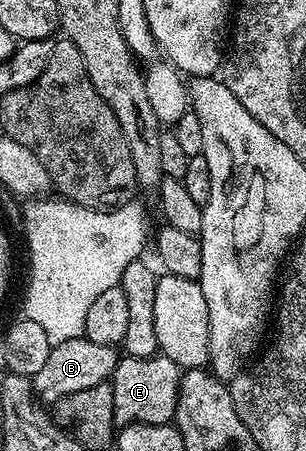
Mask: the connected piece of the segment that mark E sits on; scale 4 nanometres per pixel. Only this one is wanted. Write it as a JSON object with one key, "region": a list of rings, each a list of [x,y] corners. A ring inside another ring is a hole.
{"region":[[[160,355],[156,357],[122,356],[111,378],[115,399],[115,426],[130,425],[136,421],[170,424],[177,410],[182,372],[171,359]]]}

